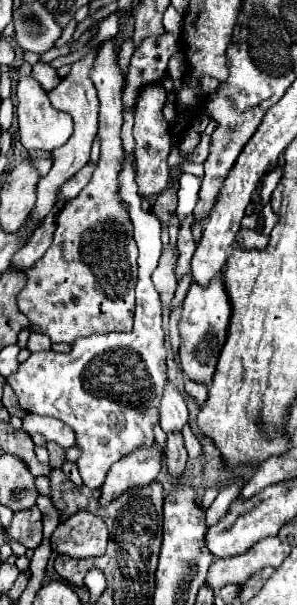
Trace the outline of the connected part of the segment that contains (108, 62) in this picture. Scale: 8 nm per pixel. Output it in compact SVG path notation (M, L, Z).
M105 40L97 48L93 68L89 72L97 94L99 94L99 138L101 138L101 158L93 172L91 182L79 192L77 198L69 200L65 210L59 214L57 232L51 248L27 270L27 286L17 296L19 310L29 318L29 332L41 332L51 338L53 344L67 342L73 344L77 338L107 334L107 332L129 332L133 328L135 312L135 284L137 284L137 244L133 240L133 224L121 206L119 198L119 160L121 160L121 124L123 106L121 92L125 84L123 70L119 66L119 52L115 50L115 40Z

